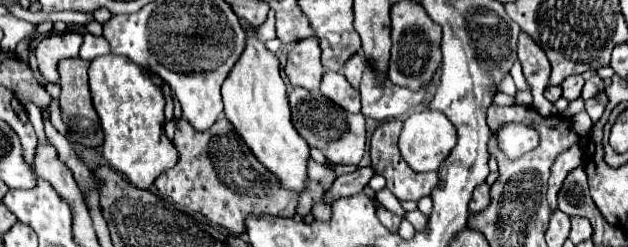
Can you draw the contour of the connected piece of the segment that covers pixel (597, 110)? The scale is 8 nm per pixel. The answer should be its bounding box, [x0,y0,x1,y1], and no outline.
[585,91,607,121]

